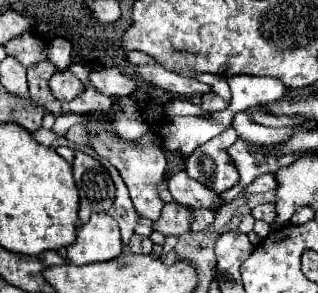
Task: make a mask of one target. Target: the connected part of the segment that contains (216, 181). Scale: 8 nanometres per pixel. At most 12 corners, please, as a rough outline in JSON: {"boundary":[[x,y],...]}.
{"boundary":[[233,127],[197,147],[185,171],[223,193],[239,183]]}

